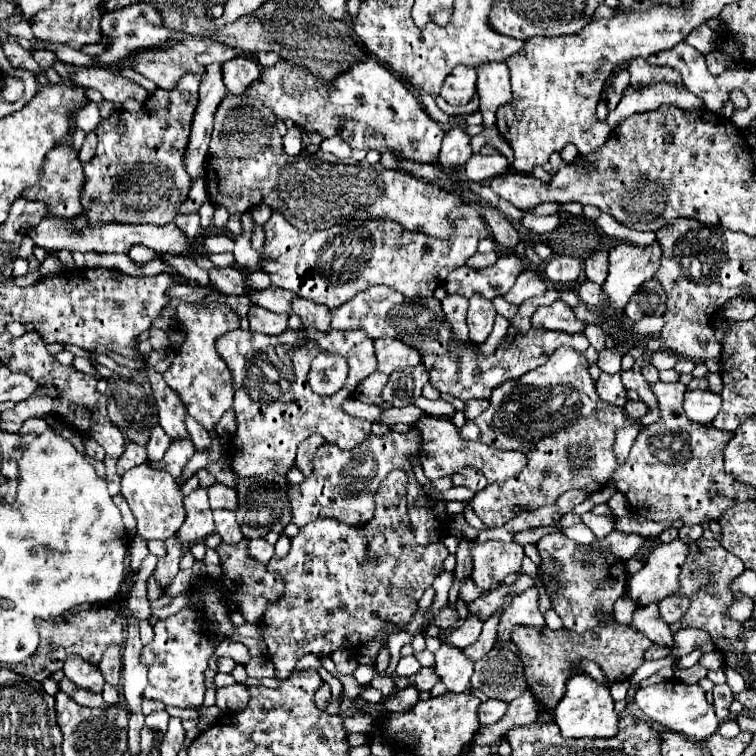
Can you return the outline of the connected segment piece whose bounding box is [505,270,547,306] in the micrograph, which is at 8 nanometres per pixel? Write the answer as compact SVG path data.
M523 270L515 282L515 286L505 294L505 298L513 304L521 304L533 296L543 296L545 294L545 282L535 270Z

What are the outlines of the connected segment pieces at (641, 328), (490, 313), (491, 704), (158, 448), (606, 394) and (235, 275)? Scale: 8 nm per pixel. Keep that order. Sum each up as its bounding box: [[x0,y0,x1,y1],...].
[[633,316,663,336],[467,296,495,344],[479,700,507,724],[147,426,171,460],[597,374,627,406],[209,268,249,294]]

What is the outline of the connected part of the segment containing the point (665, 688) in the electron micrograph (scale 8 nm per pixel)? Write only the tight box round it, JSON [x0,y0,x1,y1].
[635,680,719,742]

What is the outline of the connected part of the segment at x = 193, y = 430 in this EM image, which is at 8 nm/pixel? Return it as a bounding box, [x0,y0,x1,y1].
[185,416,211,452]

